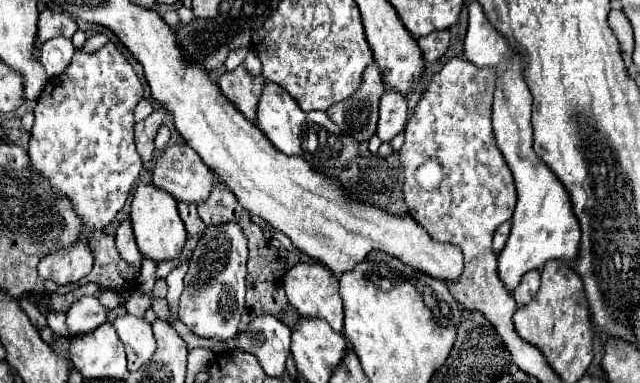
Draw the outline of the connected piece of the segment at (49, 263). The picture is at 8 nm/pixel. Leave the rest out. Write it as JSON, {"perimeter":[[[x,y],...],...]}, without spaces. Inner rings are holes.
{"perimeter":[[[82,240],[66,250],[58,250],[42,258],[42,262],[38,264],[38,274],[58,284],[72,284],[84,278],[92,270],[92,264],[94,264],[92,252],[86,240]]]}

